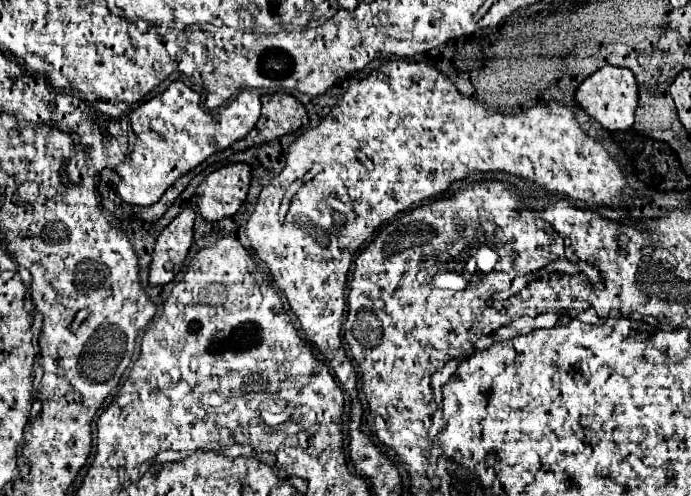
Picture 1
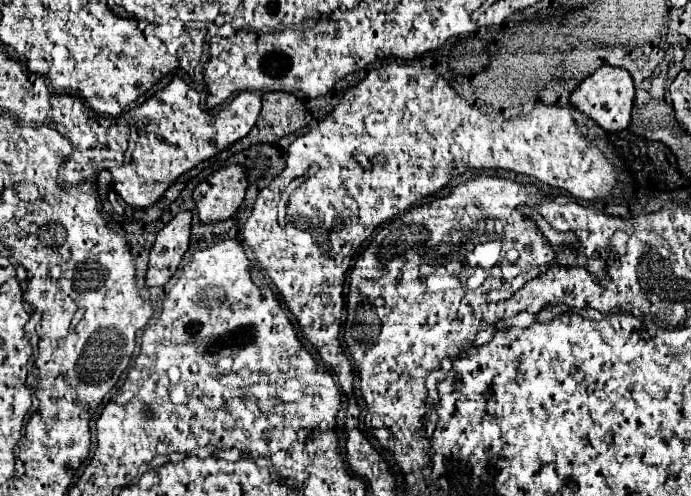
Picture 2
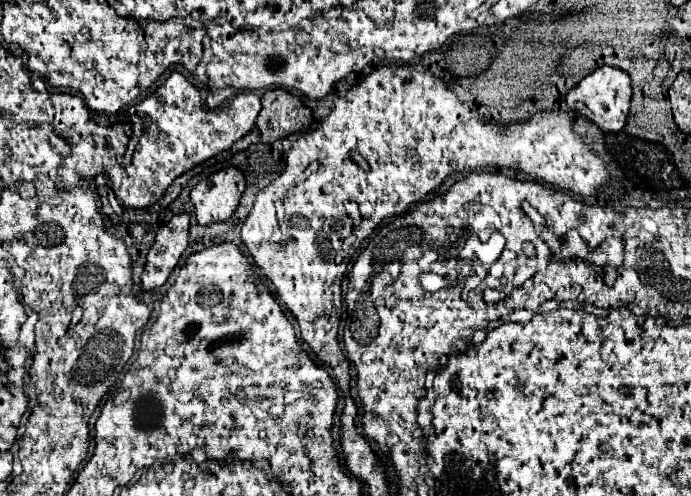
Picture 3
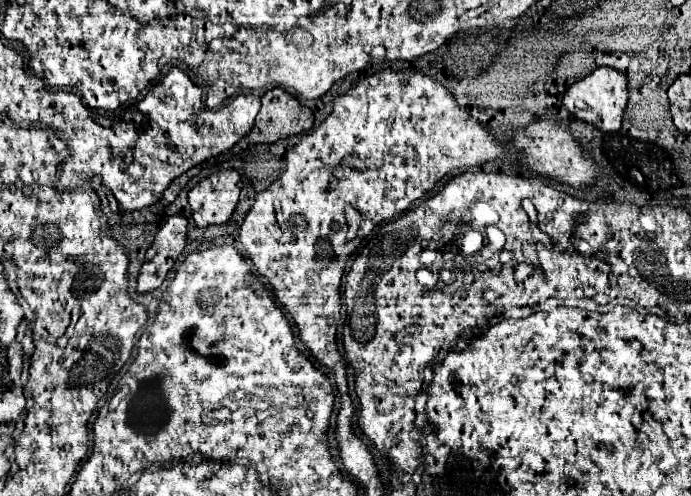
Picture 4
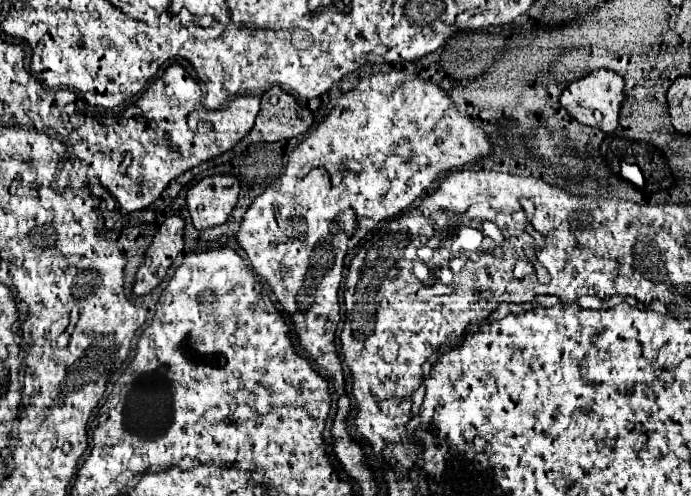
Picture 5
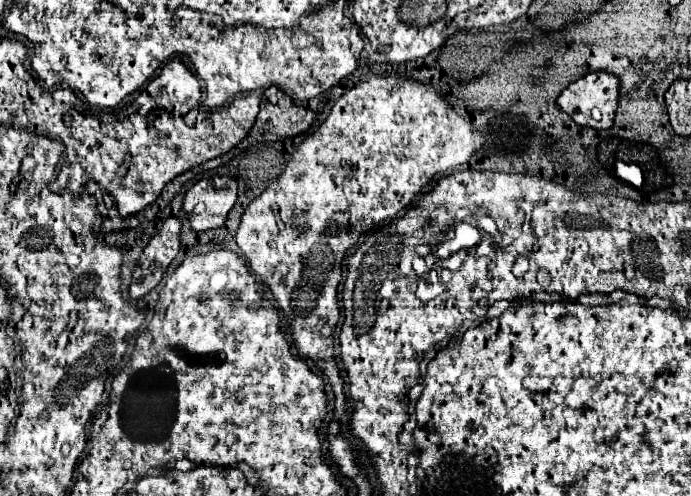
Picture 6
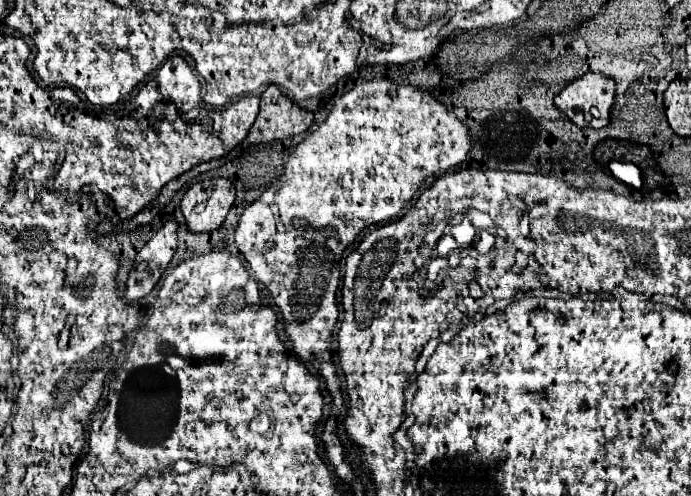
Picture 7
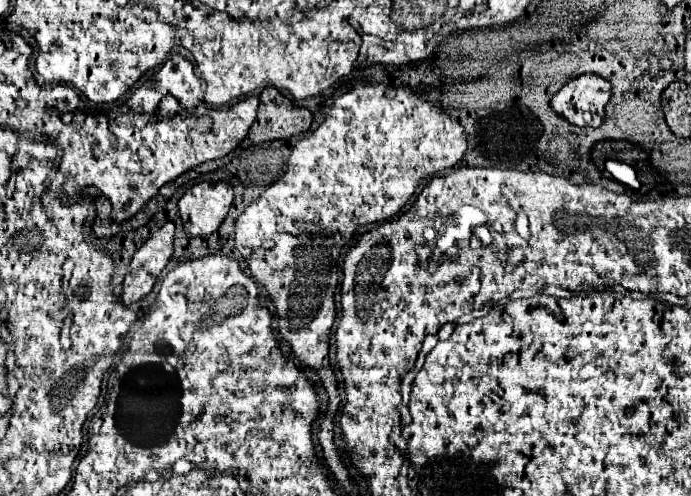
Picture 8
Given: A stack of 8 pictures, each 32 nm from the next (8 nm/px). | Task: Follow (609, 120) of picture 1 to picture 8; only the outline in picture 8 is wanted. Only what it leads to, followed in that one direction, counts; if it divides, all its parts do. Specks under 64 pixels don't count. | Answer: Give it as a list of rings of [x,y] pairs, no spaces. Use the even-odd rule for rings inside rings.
[[[582,74],[570,80],[554,98],[552,108],[574,126],[598,128],[604,120],[604,108],[612,98],[612,82],[598,74]]]

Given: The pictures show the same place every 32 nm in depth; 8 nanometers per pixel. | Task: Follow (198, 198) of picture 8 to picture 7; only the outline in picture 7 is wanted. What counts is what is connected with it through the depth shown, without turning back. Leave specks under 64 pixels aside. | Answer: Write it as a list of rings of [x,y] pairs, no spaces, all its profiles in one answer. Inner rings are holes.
[[[226,178],[202,180],[194,184],[182,200],[182,214],[190,232],[212,232],[222,226],[236,200],[236,188]]]

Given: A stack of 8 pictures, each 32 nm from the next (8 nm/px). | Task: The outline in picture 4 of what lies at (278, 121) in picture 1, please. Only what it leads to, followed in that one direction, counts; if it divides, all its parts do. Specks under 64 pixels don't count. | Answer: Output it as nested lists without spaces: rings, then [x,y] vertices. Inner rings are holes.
[[[272,88],[262,96],[262,108],[246,142],[276,142],[310,130],[312,120],[312,110],[308,106],[302,106],[286,90]]]

